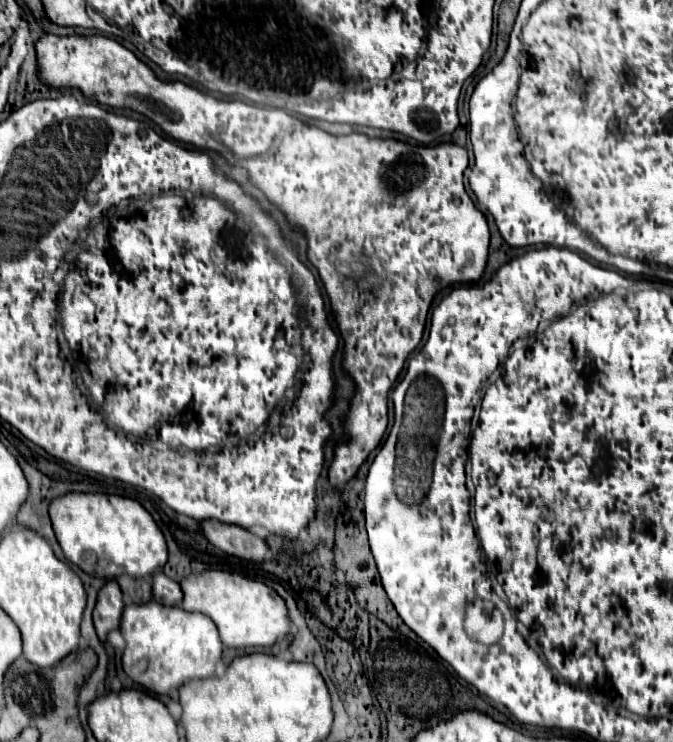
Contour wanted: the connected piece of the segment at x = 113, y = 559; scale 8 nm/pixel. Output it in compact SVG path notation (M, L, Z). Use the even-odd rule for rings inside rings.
M72 492L50 504L50 518L64 556L90 576L102 580L114 580L122 574L148 578L162 572L168 562L162 532L142 504L132 498Z

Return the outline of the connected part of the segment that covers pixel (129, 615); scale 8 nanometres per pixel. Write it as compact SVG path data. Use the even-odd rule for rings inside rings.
M158 602L130 604L124 608L120 632L126 640L122 654L124 672L146 690L154 694L170 694L172 688L180 688L190 680L202 680L216 676L216 664L222 660L222 640L216 624L196 612L178 608L166 608Z

